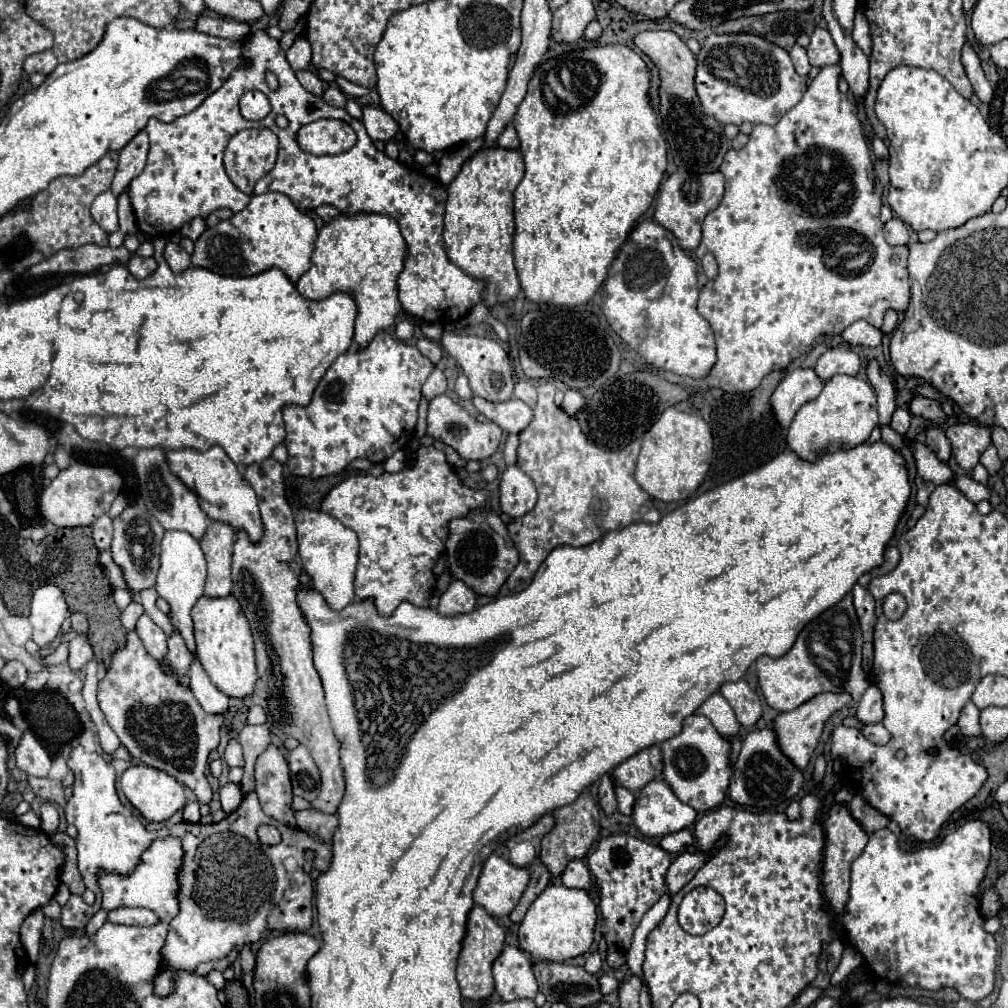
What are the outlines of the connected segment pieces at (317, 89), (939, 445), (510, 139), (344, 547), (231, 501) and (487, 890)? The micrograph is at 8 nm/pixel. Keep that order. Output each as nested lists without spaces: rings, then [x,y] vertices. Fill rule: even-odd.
[[[297,72],[297,78],[307,92],[315,96],[323,96],[323,82],[315,72]]]
[[[929,428],[927,430],[927,446],[935,452],[935,456],[941,460],[941,462],[947,462],[949,456],[951,456],[951,444],[945,436],[943,430],[939,428]]]
[[[509,124],[505,128],[505,132],[499,136],[499,146],[505,148],[505,150],[515,150],[519,146],[519,138],[517,138],[517,132],[515,132],[513,124]]]
[[[303,508],[295,516],[297,542],[303,570],[313,578],[313,586],[325,596],[333,610],[341,610],[355,600],[353,572],[357,566],[357,534],[345,528],[339,520],[331,518],[321,510]]]
[[[213,446],[207,452],[199,452],[193,448],[183,448],[183,450],[169,450],[167,452],[167,464],[169,470],[189,488],[197,494],[201,510],[217,522],[229,524],[235,530],[245,530],[249,540],[257,544],[263,536],[263,520],[259,516],[259,502],[255,496],[255,490],[251,484],[243,478],[239,468],[229,460],[225,450],[221,446]]]
[[[491,854],[483,866],[473,900],[491,916],[505,916],[517,906],[527,882],[529,868],[513,866],[497,854]]]

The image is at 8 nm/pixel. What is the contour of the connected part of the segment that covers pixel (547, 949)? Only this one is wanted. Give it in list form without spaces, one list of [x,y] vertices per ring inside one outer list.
[[[549,884],[543,894],[527,910],[523,922],[519,924],[519,946],[525,950],[533,962],[565,962],[569,958],[581,956],[589,950],[593,942],[593,930],[597,924],[597,908],[585,890],[573,890],[563,884]]]

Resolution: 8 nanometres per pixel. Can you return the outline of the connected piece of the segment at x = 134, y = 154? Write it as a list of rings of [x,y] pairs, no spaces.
[[[141,130],[121,152],[119,152],[119,166],[111,184],[111,192],[119,196],[123,190],[127,190],[129,182],[139,176],[145,168],[147,162],[147,152],[149,152],[149,140],[147,132]]]

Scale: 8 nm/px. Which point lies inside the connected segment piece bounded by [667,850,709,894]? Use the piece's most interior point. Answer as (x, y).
(685, 867)

